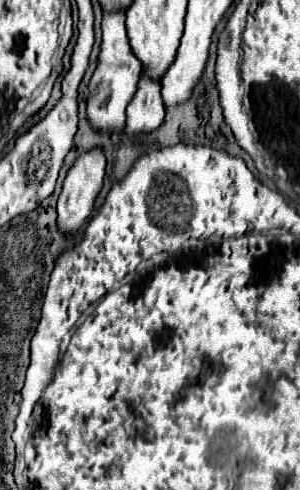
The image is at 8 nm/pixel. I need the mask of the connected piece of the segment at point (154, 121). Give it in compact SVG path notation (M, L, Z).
M139 79L137 93L127 107L125 131L129 135L153 131L163 123L163 117L165 105L161 99L161 83L153 83L153 79Z

